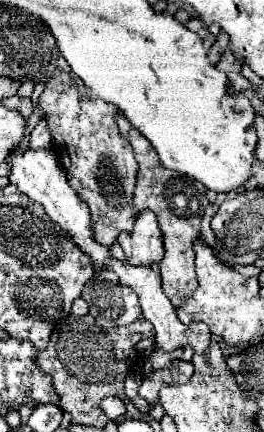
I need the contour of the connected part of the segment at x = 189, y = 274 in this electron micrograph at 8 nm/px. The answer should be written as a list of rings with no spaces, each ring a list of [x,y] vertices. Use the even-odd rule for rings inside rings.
[[[117,115],[117,125],[119,133],[129,139],[135,159],[139,163],[139,173],[137,173],[137,189],[133,195],[133,209],[135,215],[143,213],[145,209],[151,209],[157,215],[159,229],[163,233],[163,247],[165,247],[165,257],[159,263],[161,269],[161,279],[163,279],[163,291],[171,299],[173,309],[179,309],[185,301],[195,291],[197,285],[197,275],[195,275],[195,251],[193,243],[201,235],[201,219],[205,213],[205,207],[209,205],[207,199],[207,189],[199,182],[193,181],[191,185],[185,183],[185,177],[179,173],[171,173],[159,165],[159,157],[151,143],[123,117]]]

